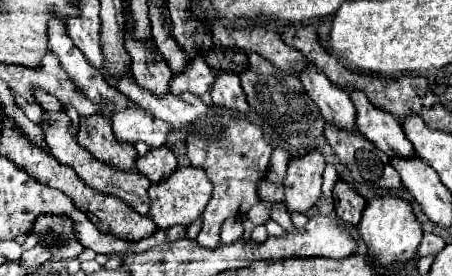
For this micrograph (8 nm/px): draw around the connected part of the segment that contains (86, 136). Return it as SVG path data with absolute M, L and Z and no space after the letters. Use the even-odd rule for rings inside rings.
M81 116L79 122L79 136L77 142L87 148L97 160L121 168L121 170L131 170L135 168L135 158L137 152L131 144L121 144L111 128L109 128L109 118L107 116Z

